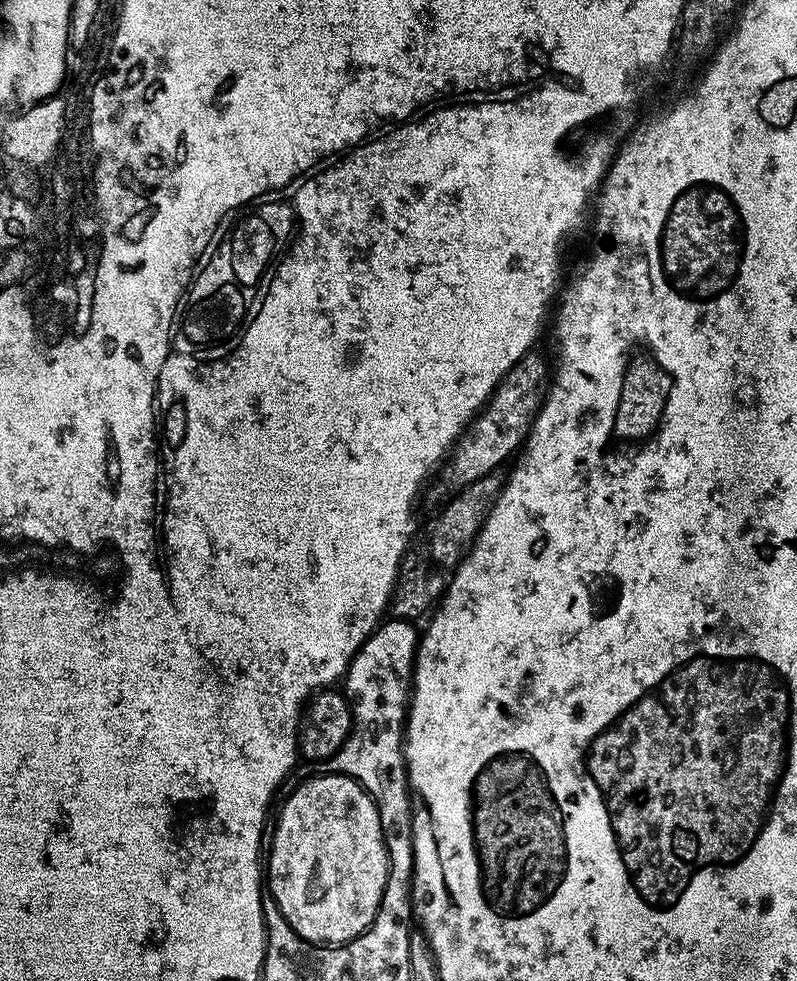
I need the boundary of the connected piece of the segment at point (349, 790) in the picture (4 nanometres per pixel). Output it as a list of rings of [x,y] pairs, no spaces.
[[[324,772],[322,776],[316,776],[304,781],[283,804],[278,822],[272,836],[272,846],[270,854],[266,856],[266,867],[264,874],[266,877],[266,888],[269,895],[275,900],[275,904],[282,911],[286,922],[293,926],[295,933],[306,941],[321,946],[335,946],[353,940],[368,929],[376,917],[377,910],[380,909],[381,898],[384,896],[386,878],[389,876],[389,856],[385,846],[384,828],[381,826],[380,811],[370,798],[369,794],[357,780],[347,775]]]

